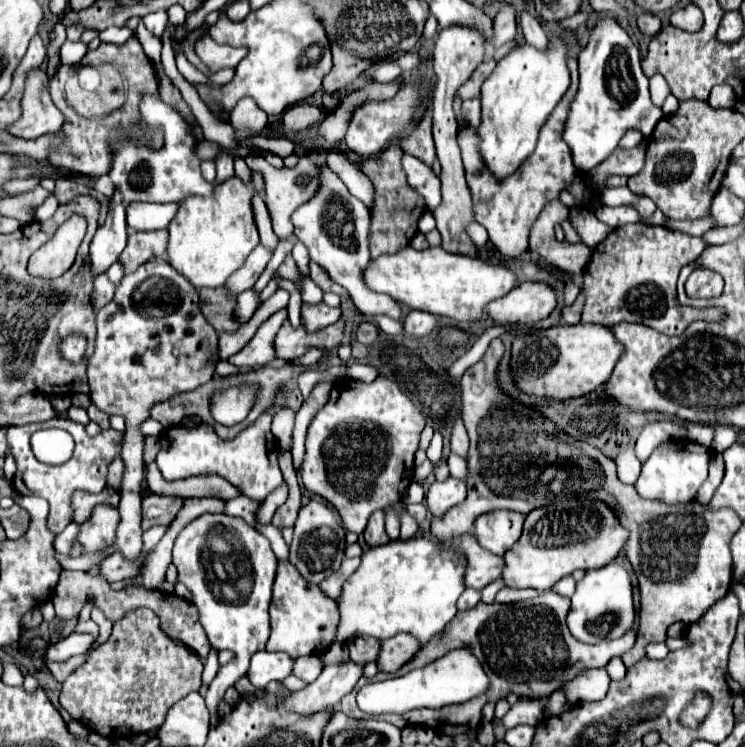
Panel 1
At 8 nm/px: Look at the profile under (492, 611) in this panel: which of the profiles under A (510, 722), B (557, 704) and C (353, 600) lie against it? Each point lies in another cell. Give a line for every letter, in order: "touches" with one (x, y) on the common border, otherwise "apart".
A: touches (532, 698)
B: touches (553, 691)
C: touches (445, 630)

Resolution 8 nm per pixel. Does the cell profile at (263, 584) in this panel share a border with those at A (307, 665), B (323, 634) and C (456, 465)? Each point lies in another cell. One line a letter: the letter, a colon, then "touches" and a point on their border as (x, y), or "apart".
A: apart
B: touches (269, 605)
C: apart

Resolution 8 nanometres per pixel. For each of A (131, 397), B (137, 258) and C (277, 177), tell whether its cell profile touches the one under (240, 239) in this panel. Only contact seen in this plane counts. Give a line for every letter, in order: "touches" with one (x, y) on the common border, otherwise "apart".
A: touches (181, 273)
B: touches (167, 243)
C: touches (263, 179)

